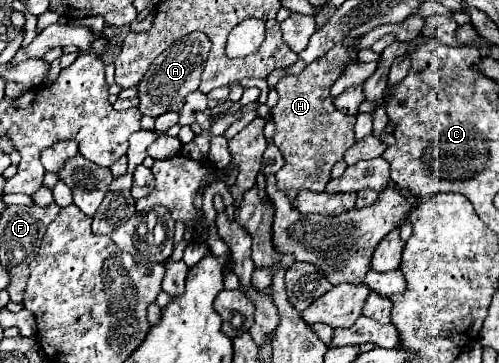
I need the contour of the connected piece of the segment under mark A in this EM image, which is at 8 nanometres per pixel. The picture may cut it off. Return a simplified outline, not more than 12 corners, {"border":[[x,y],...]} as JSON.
{"border":[[193,32],[161,52],[139,84],[145,116],[181,112],[211,42]]}

